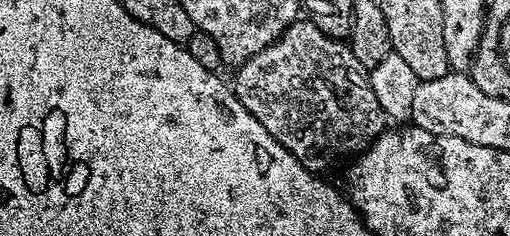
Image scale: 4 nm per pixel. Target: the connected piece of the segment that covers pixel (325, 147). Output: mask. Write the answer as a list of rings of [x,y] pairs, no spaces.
[[[293,23],[285,32],[278,34],[273,42],[246,63],[236,68],[237,80],[232,80],[231,90],[237,100],[287,149],[306,169],[314,173],[325,173],[328,167],[340,159],[352,160],[381,136],[387,127],[385,110],[379,105],[379,97],[369,84],[363,64],[357,60],[348,42],[332,39],[313,23]]]

